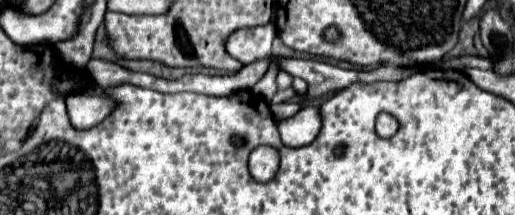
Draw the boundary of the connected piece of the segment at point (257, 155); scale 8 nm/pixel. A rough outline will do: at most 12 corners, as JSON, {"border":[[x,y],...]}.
{"border":[[260,145],[250,153],[250,175],[270,181],[280,165],[278,149]]}

